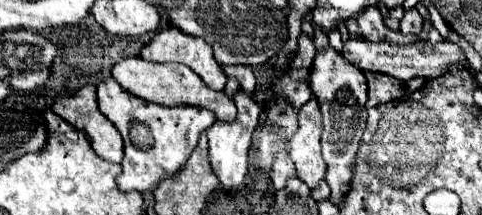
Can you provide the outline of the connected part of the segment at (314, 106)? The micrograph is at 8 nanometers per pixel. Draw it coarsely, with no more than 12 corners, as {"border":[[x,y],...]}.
{"border":[[315,97],[299,109],[289,155],[311,189],[325,177],[323,115]]}

